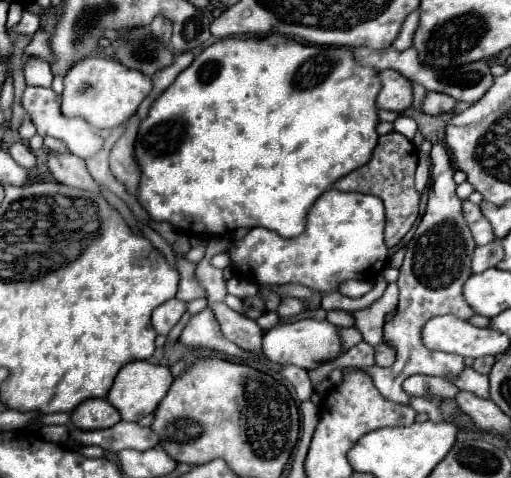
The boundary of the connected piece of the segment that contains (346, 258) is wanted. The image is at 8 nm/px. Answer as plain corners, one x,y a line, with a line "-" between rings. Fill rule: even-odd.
326,190
308,210
306,216
306,228
296,240
284,240
276,236
276,232
268,228
252,228
242,240
236,240
230,250
230,260
234,266
242,266
240,272
246,280
260,284
260,296
264,298
266,310
276,310
280,304
280,296
274,292
274,286
278,284
304,284
310,290
316,290
320,294
338,292
340,284
346,280
360,280
376,276
380,268
386,266
388,248
384,244
384,226
386,226
386,212
382,200
376,200
376,196
364,196
354,192
332,192

